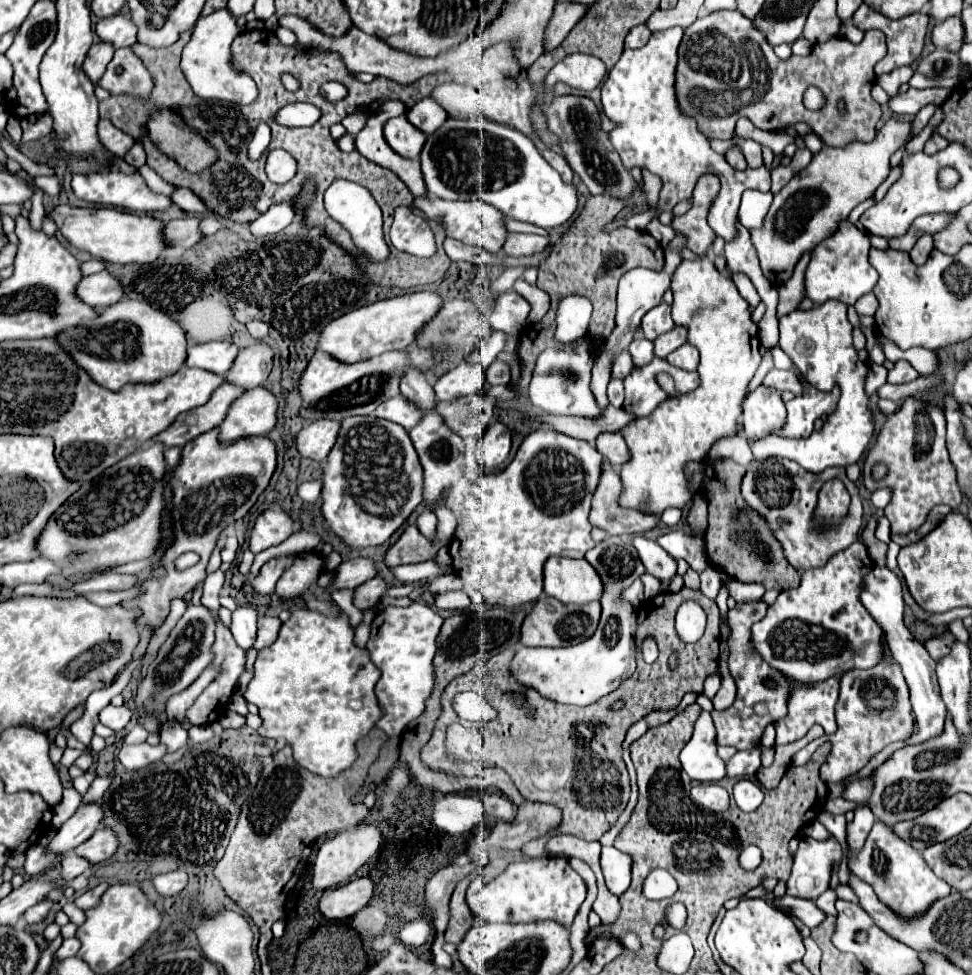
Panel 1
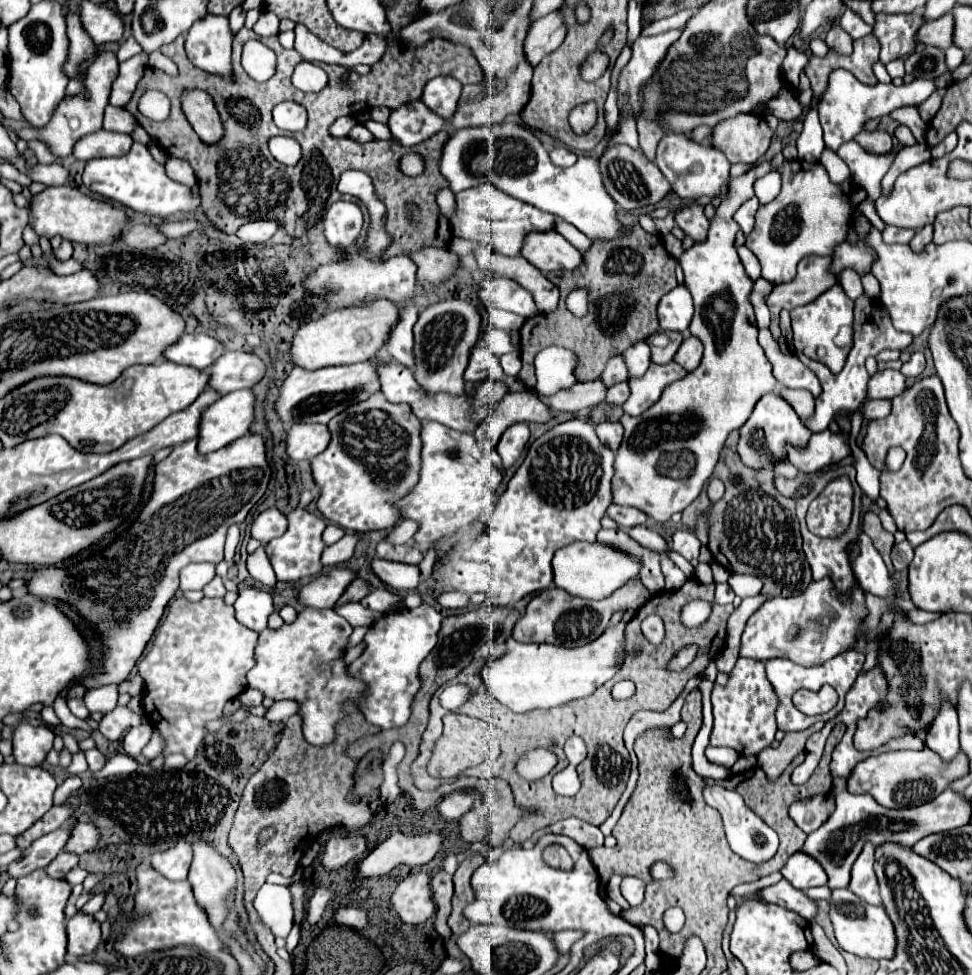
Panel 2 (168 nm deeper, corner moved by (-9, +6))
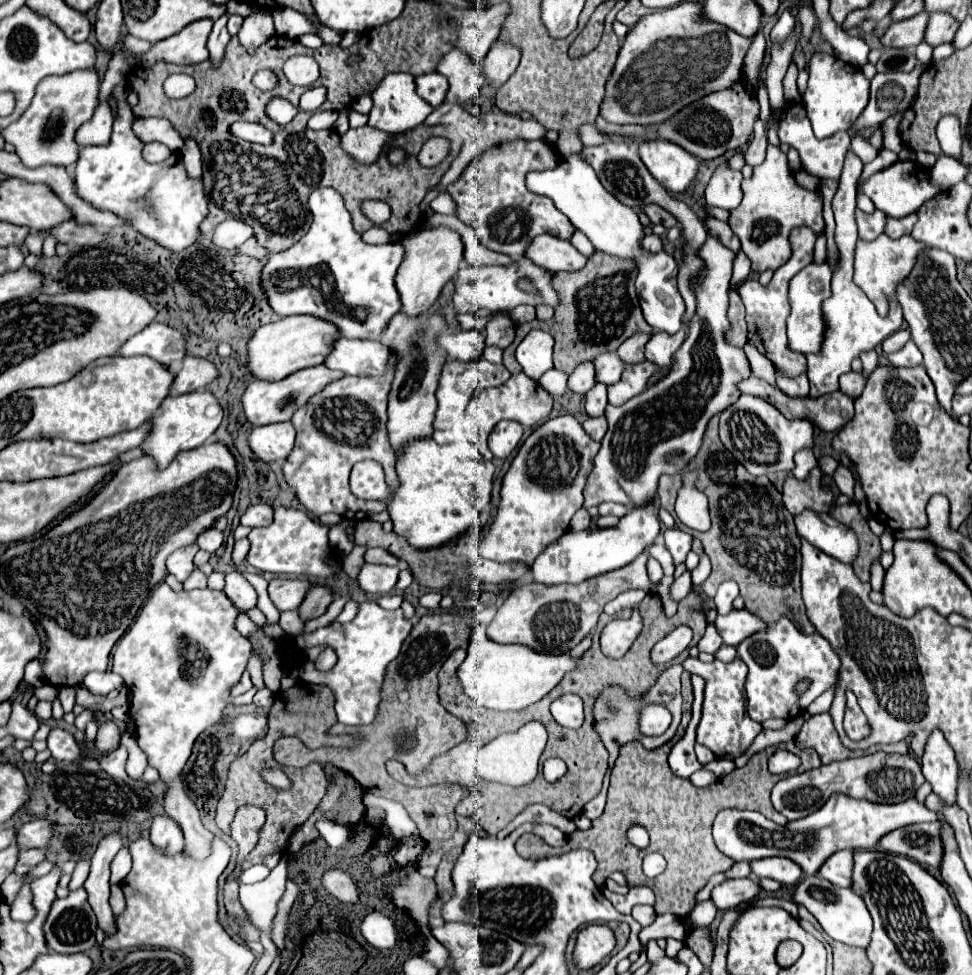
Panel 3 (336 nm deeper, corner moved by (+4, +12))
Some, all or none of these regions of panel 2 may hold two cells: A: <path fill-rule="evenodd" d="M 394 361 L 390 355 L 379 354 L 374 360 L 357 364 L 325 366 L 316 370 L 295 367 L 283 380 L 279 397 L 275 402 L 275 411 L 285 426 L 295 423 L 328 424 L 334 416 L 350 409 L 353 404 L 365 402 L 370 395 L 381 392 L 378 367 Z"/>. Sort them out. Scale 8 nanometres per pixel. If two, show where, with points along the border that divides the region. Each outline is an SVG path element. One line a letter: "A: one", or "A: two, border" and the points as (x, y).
A: one

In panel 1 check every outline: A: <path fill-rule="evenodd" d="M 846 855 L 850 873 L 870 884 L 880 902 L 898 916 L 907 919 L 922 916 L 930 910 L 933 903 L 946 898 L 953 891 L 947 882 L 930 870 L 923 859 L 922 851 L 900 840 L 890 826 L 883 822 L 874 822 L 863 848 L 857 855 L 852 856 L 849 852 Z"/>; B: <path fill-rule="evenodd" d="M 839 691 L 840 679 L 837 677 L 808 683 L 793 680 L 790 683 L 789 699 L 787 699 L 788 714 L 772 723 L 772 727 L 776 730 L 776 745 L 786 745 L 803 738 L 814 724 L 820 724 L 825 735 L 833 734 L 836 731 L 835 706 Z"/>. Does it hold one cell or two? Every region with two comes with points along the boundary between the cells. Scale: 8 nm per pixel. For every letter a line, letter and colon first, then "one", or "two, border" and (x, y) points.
A: one
B: one

